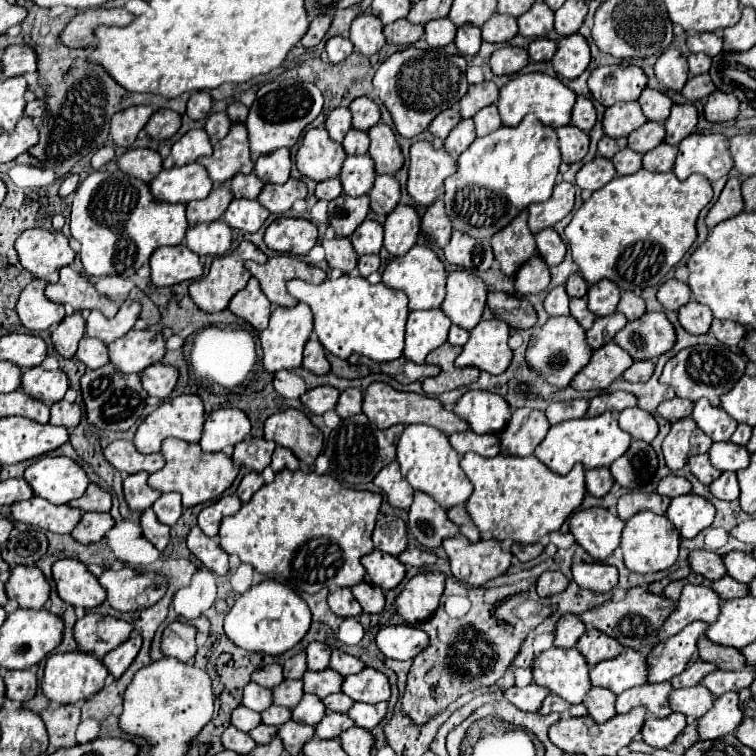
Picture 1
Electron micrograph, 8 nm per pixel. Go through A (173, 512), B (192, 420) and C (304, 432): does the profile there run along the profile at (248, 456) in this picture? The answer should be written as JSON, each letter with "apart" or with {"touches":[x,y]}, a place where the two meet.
{"A":"apart","B":"apart","C":{"touches":[270,440]}}

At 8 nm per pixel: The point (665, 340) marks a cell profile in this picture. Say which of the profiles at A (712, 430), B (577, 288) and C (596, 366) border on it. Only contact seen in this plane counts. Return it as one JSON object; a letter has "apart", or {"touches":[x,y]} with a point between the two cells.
{"A":"apart","B":"apart","C":{"touches":[623,348]}}

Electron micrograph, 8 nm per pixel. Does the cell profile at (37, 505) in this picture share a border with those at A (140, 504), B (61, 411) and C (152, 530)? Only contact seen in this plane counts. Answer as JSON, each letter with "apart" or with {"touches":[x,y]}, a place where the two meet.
{"A":"apart","B":"apart","C":"apart"}

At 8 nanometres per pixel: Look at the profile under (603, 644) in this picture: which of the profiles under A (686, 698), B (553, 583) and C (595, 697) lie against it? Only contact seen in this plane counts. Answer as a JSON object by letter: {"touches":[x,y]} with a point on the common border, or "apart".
{"A":"apart","B":"apart","C":"apart"}

